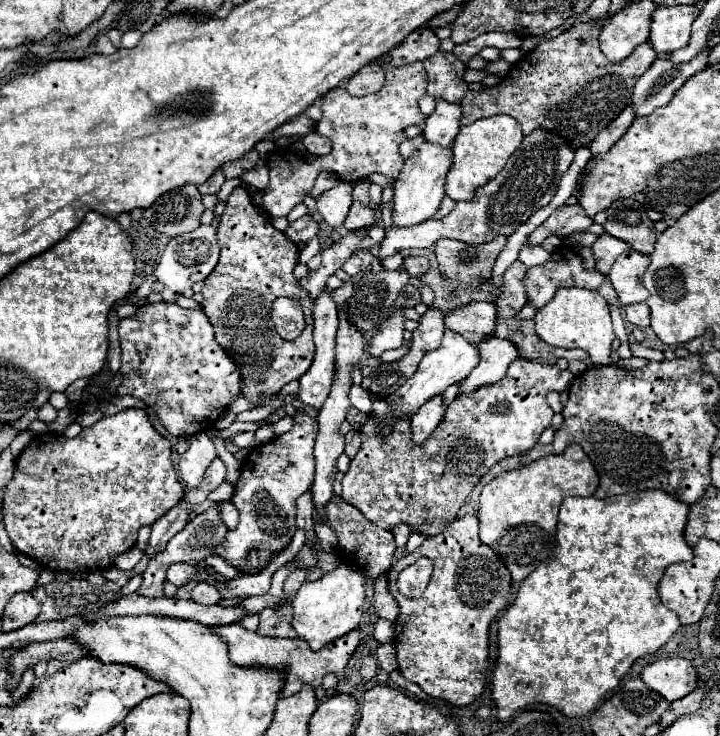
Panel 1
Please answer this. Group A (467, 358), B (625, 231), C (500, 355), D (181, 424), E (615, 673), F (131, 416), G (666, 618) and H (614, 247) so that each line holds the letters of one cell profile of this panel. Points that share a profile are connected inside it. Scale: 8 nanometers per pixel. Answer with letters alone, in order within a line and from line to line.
A
B
C
D
E G
F
H

